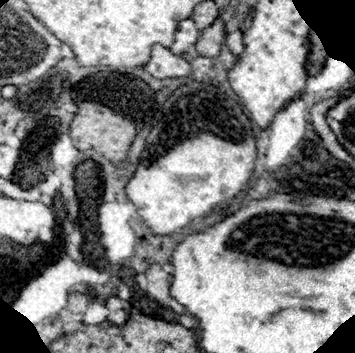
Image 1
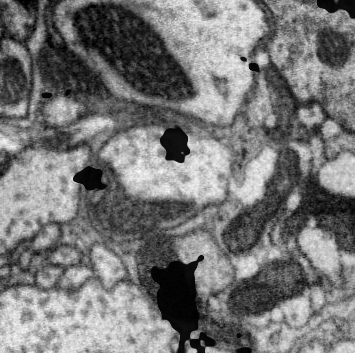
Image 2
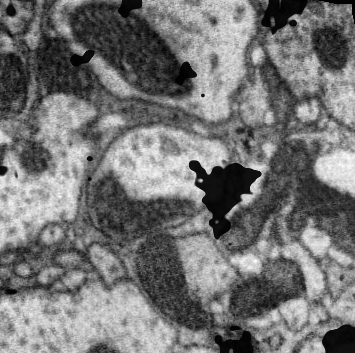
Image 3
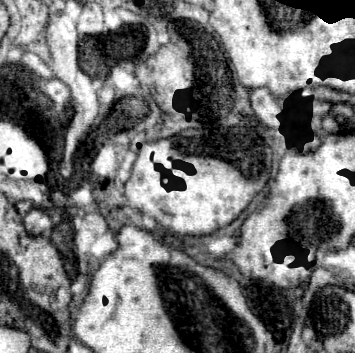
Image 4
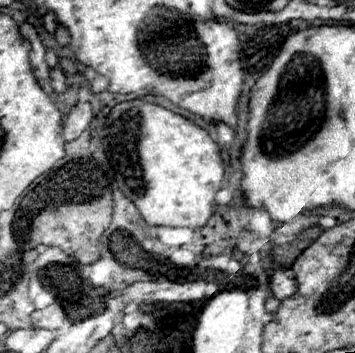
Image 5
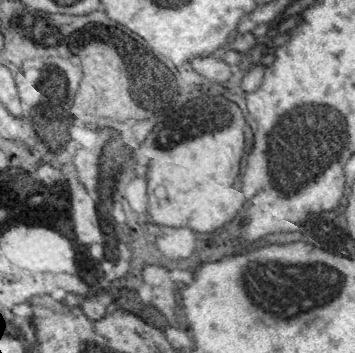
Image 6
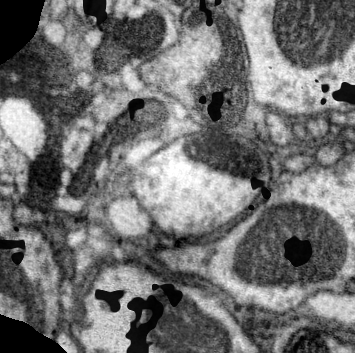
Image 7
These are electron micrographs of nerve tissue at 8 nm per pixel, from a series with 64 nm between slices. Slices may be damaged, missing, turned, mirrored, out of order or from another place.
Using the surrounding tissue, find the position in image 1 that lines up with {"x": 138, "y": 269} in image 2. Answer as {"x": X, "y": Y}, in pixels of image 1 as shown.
{"x": 144, "y": 82}

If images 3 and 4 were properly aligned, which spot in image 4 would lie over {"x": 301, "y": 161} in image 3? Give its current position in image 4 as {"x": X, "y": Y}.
{"x": 53, "y": 168}

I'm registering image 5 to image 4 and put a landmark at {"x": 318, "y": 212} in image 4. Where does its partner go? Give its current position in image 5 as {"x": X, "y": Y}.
{"x": 155, "y": 40}

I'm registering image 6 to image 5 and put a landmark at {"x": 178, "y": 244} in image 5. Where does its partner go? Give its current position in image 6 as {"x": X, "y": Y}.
{"x": 128, "y": 203}

